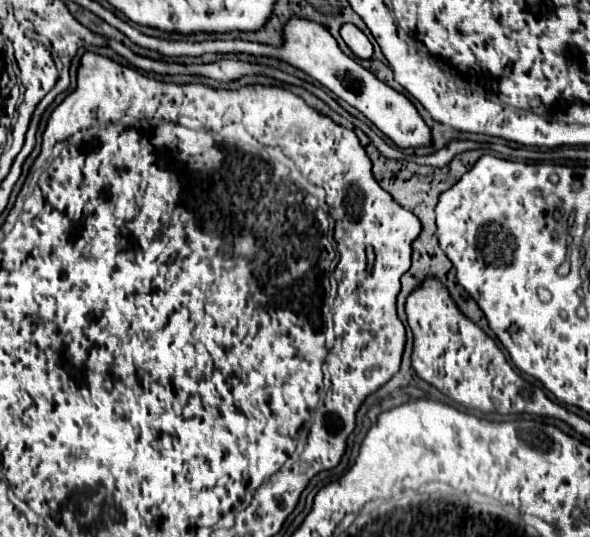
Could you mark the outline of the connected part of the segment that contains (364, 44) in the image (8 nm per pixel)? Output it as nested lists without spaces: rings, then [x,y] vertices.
[[[345,23],[341,25],[341,37],[343,41],[349,45],[349,49],[361,57],[361,59],[369,59],[373,55],[373,45],[371,41],[365,37],[365,33],[361,29],[357,29],[353,23]]]

